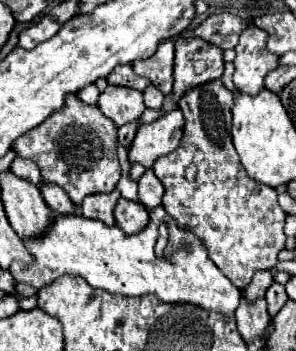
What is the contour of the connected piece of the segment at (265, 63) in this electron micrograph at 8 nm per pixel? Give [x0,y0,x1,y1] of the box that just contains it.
[234,26,278,94]

